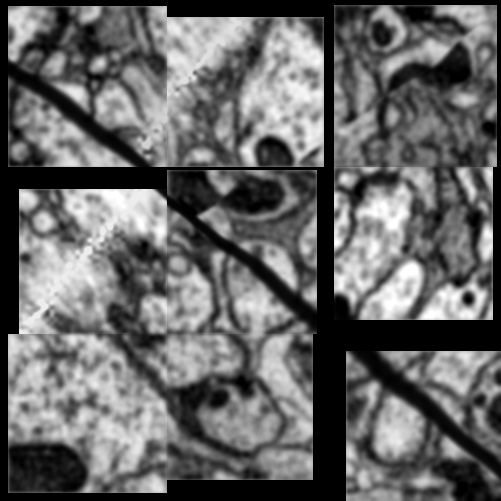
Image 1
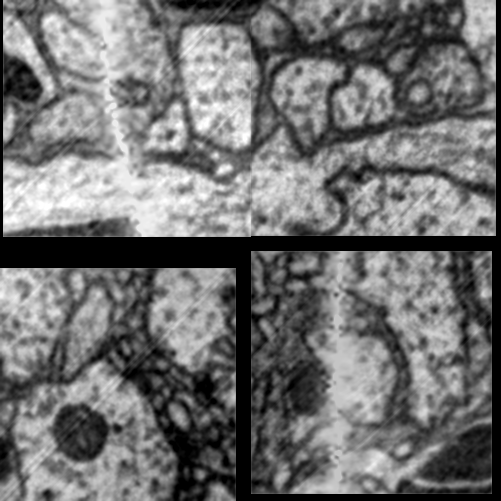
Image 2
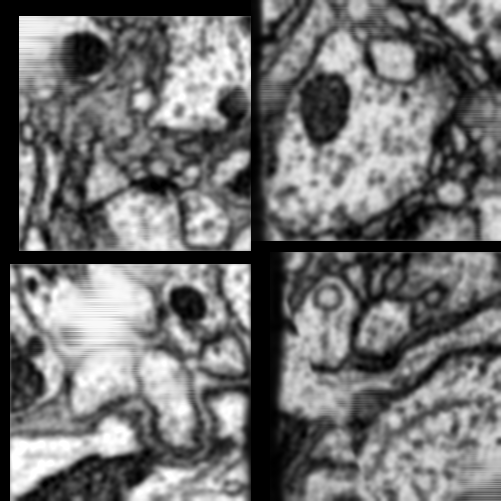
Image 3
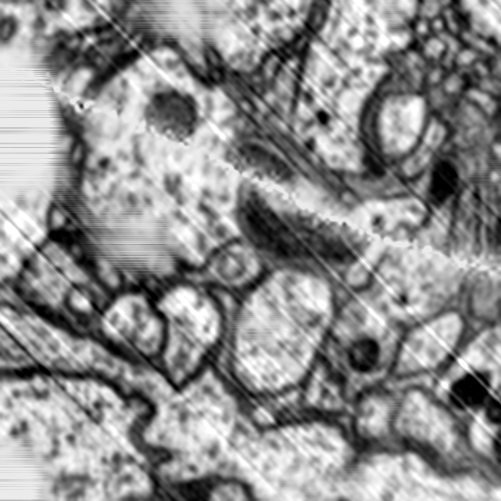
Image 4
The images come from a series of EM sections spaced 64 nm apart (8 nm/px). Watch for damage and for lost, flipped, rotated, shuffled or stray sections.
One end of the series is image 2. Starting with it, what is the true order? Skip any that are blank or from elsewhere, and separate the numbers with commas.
2, 4, 3, 1

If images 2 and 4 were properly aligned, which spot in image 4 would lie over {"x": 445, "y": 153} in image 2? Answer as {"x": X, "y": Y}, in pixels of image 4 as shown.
{"x": 43, "y": 353}

